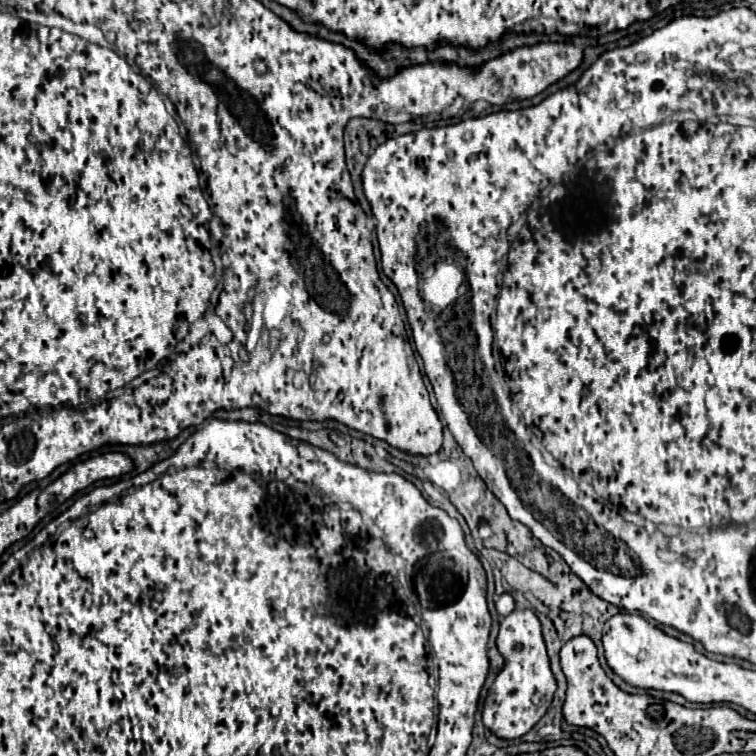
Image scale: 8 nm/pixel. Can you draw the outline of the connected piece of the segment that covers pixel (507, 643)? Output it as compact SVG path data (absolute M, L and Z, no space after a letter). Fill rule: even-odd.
M502 594L496 600L496 610L498 614L506 616L500 622L500 632L496 638L498 650L506 658L506 664L502 672L496 676L488 692L488 698L482 710L482 720L484 720L484 726L498 738L516 740L528 734L532 726L546 714L556 692L556 680L550 670L546 646L542 640L540 620L536 618L536 614L530 610L514 610L514 598L510 594Z

